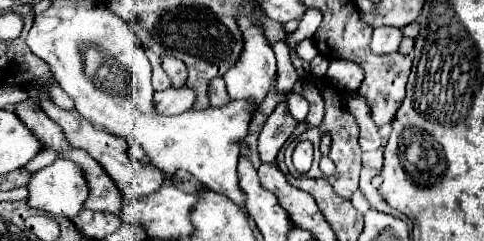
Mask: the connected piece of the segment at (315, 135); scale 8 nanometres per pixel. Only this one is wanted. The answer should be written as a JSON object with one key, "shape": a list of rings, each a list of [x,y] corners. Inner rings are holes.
{"shape":[[[313,76],[311,78],[311,82],[315,84],[315,88],[321,92],[321,96],[323,96],[323,100],[325,103],[325,114],[323,118],[323,122],[320,126],[315,128],[309,128],[304,131],[299,137],[291,142],[291,144],[287,147],[284,154],[285,164],[291,175],[298,178],[322,178],[323,173],[319,170],[319,162],[321,160],[321,152],[319,149],[320,144],[320,134],[329,132],[331,134],[331,150],[329,150],[329,158],[333,162],[335,162],[335,166],[337,166],[337,172],[333,174],[333,176],[329,176],[329,184],[333,186],[333,190],[341,196],[341,198],[345,198],[345,200],[351,200],[351,196],[353,196],[353,192],[357,190],[357,182],[359,182],[359,172],[361,172],[361,148],[359,148],[359,142],[357,142],[357,138],[359,138],[359,124],[357,124],[357,120],[355,120],[355,116],[353,116],[353,112],[349,110],[349,106],[347,106],[347,100],[345,100],[345,94],[341,94],[325,76]],[[299,141],[310,141],[314,146],[314,160],[311,166],[311,169],[306,174],[299,174],[296,169],[293,167],[292,163],[292,153],[296,144]]]}

